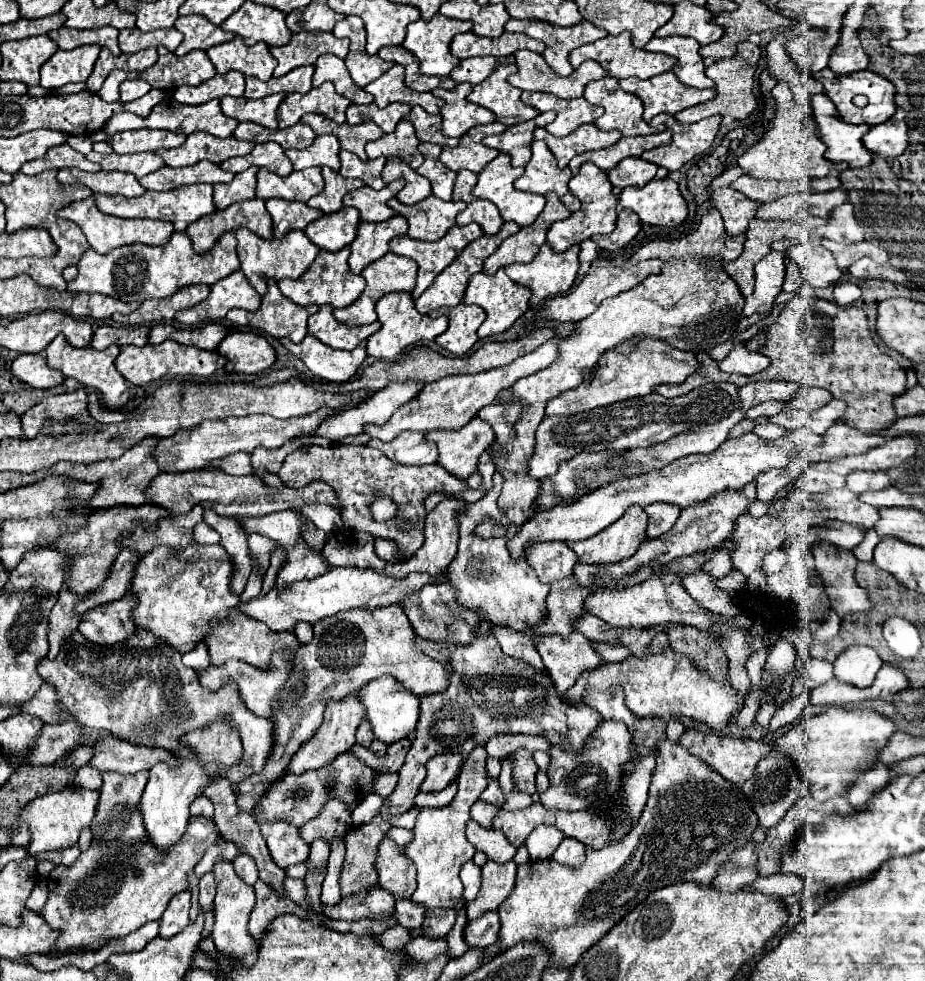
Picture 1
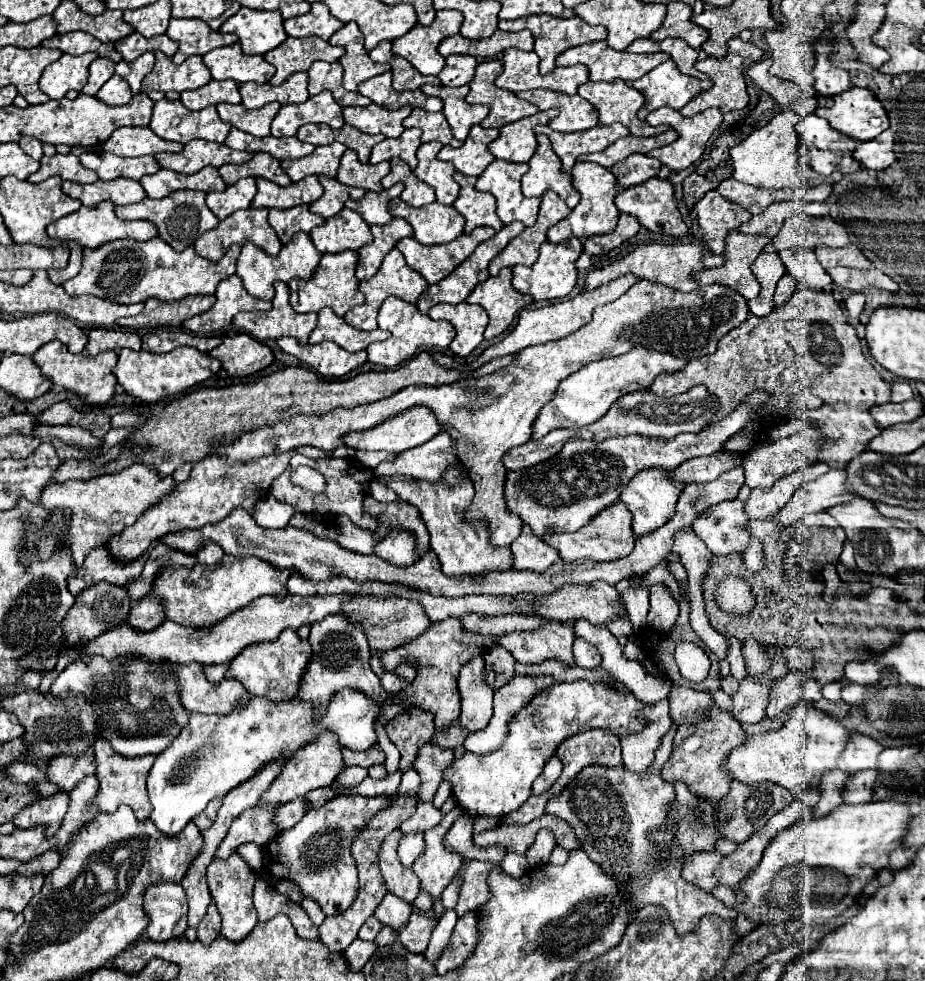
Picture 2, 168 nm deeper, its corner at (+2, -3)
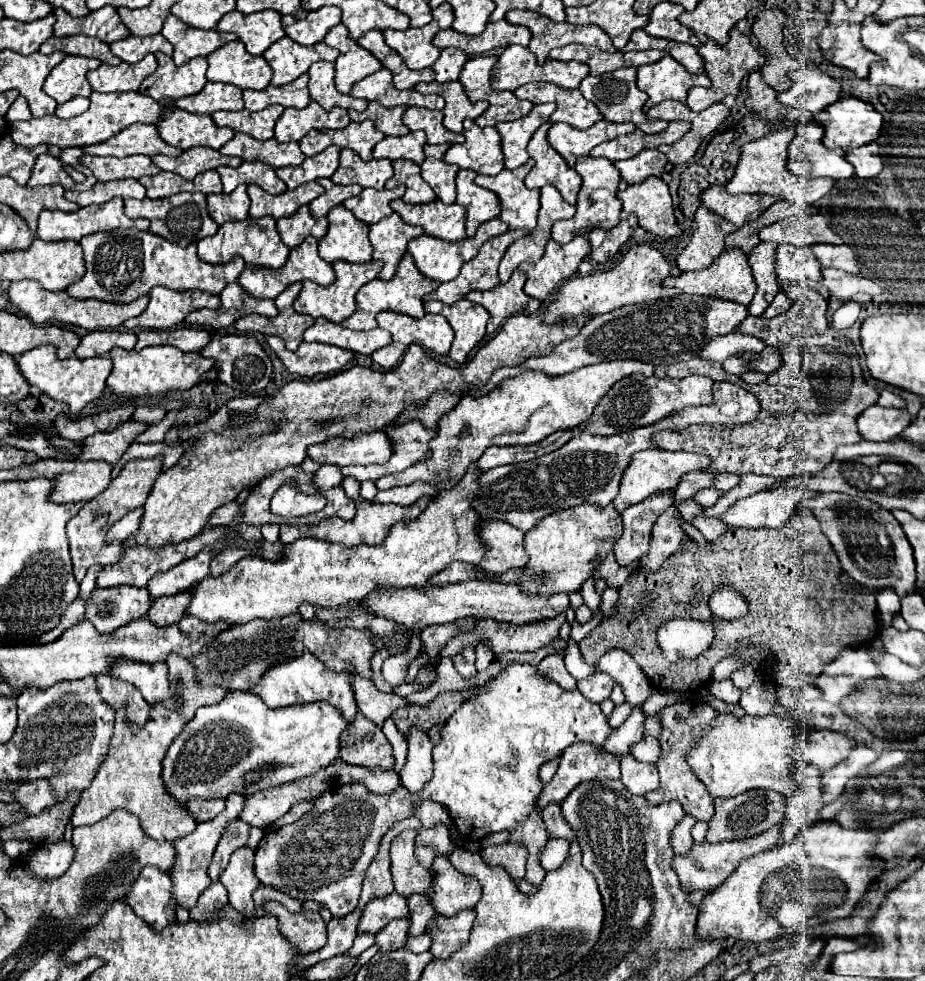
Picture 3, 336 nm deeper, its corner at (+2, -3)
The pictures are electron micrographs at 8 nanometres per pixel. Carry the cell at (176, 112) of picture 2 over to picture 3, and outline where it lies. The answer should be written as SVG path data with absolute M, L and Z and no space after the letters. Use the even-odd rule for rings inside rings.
M179 108L167 112L167 116L157 124L157 128L167 144L177 146L181 150L189 150L195 146L219 150L235 136L231 128L219 128L217 124L213 124L211 116L189 114Z

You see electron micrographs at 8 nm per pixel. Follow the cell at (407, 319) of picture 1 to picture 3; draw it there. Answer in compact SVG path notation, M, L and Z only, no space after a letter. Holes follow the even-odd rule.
M379 312L377 314L377 324L379 324L379 328L389 330L391 336L393 336L393 342L389 346L373 352L373 356L371 356L373 362L377 362L385 370L393 368L411 344L417 344L417 346L433 352L433 354L447 354L449 348L451 348L453 330L449 328L449 322L441 314L425 314L423 318L417 320L417 318L411 318L411 316L405 316L405 314L397 314L397 312Z

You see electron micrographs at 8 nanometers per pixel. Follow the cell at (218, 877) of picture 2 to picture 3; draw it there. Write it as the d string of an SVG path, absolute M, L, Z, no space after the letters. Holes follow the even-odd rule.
M249 846L237 848L229 860L229 866L221 874L221 884L229 892L229 904L247 918L255 916L255 904L251 894L259 886L253 868L253 858L255 852Z

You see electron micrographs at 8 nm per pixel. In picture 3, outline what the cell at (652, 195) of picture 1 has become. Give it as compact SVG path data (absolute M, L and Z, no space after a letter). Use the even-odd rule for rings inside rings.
M661 178L629 184L625 190L619 190L617 196L623 202L623 210L637 216L643 230L661 238L681 236L681 228L673 216L669 188Z

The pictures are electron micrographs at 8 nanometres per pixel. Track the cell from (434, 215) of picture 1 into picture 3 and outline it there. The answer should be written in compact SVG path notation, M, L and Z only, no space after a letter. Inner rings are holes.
M393 200L391 208L409 224L425 228L425 234L437 236L447 242L459 242L467 238L465 234L465 208L459 204L443 204L433 200L427 204L407 204L403 200Z

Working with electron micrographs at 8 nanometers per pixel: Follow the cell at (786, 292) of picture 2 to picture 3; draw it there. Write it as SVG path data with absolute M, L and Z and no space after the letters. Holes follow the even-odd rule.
M779 292L779 294L775 296L775 300L769 304L769 308L763 312L761 318L773 318L773 316L779 316L779 314L787 312L789 306L791 306L791 300L785 296L785 292Z

